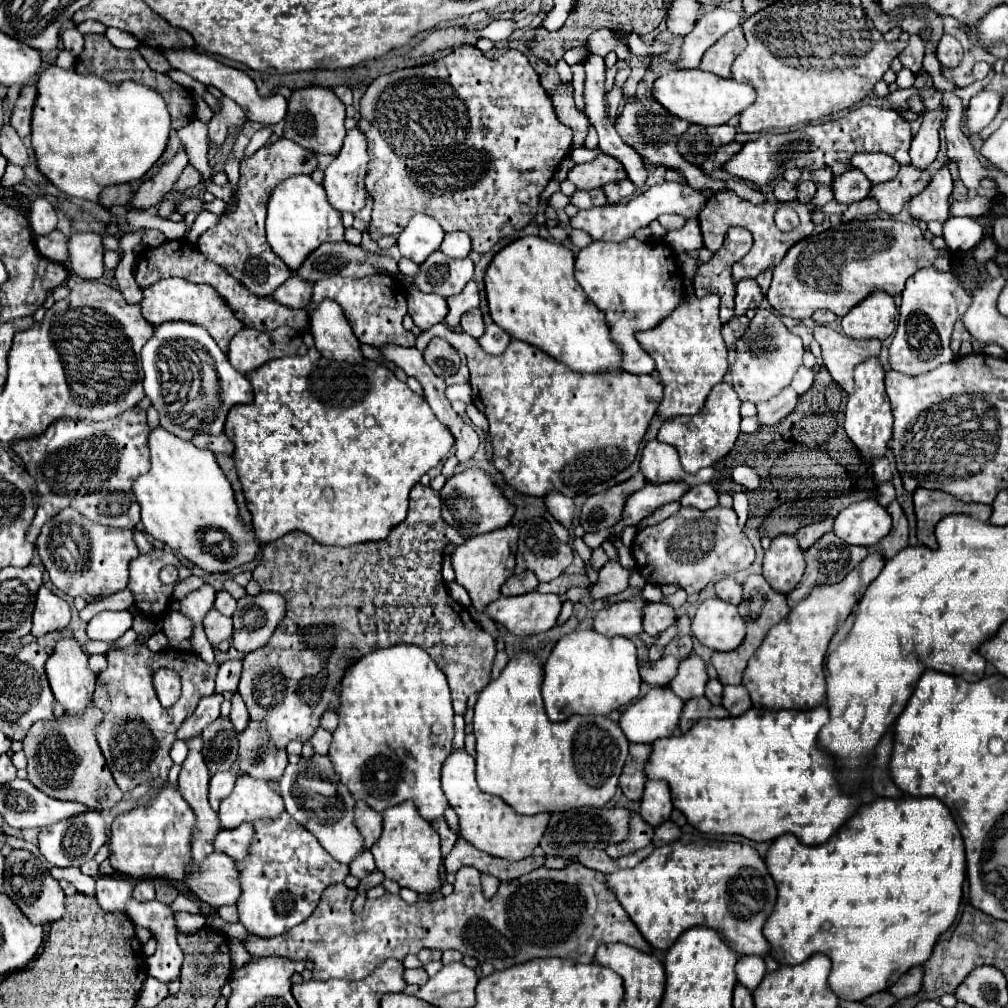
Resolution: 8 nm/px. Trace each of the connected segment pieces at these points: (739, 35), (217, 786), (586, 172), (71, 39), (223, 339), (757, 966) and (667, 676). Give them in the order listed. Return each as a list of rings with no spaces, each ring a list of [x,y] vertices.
[[[732,29],[724,37],[720,37],[702,57],[700,69],[716,73],[720,77],[730,77],[730,67],[734,59],[744,51],[746,39],[742,29]]]
[[[238,759],[234,761],[234,765],[228,771],[212,775],[212,779],[210,779],[210,805],[212,805],[214,811],[218,811],[220,801],[232,793],[234,783],[236,783],[236,779],[240,775],[244,775],[244,771],[240,769],[240,761]]]
[[[600,153],[594,161],[574,165],[568,171],[568,181],[576,185],[576,189],[586,191],[586,189],[598,189],[610,181],[622,181],[626,179],[624,167],[610,155]]]
[[[76,27],[64,29],[62,43],[64,43],[64,49],[70,51],[74,57],[78,57],[82,53],[82,49],[84,49],[84,37],[80,35],[80,31]]]
[[[162,279],[156,285],[148,287],[142,299],[142,315],[154,327],[168,321],[186,321],[200,325],[212,335],[212,339],[224,353],[228,351],[228,343],[232,341],[232,337],[244,327],[210,285],[196,285],[184,279]]]
[[[742,955],[736,965],[738,983],[742,983],[748,991],[754,991],[766,975],[766,965],[760,955]]]
[[[664,655],[656,663],[646,663],[646,665],[640,667],[642,681],[646,681],[650,685],[664,687],[664,685],[668,685],[676,677],[678,665],[680,665],[680,659],[676,659],[672,655]]]

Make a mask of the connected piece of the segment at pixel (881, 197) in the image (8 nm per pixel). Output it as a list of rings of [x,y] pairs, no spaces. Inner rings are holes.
[[[906,165],[906,167],[900,167],[900,173],[896,175],[896,179],[874,185],[868,197],[876,199],[882,213],[894,217],[902,211],[906,201],[910,201],[920,191],[924,191],[928,181],[930,181],[930,175],[926,171]]]

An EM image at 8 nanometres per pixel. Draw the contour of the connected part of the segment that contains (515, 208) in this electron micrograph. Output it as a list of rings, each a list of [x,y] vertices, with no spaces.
[[[460,45],[460,47],[454,47],[452,51],[444,53],[442,57],[438,57],[430,63],[416,65],[416,67],[404,67],[404,69],[396,69],[394,73],[380,75],[378,79],[374,79],[368,85],[366,93],[362,95],[360,115],[362,117],[360,117],[358,127],[368,137],[370,161],[368,161],[368,173],[366,173],[366,191],[374,201],[368,235],[374,241],[378,241],[384,235],[398,237],[412,215],[426,213],[426,215],[434,217],[446,233],[456,233],[456,231],[468,233],[468,237],[472,239],[472,249],[476,253],[488,253],[500,239],[514,235],[516,231],[524,229],[534,219],[538,205],[540,205],[538,197],[544,191],[544,187],[548,185],[548,181],[554,177],[560,161],[568,155],[570,143],[572,143],[572,129],[568,129],[566,125],[562,125],[558,121],[554,107],[552,107],[552,101],[538,81],[538,73],[532,69],[528,59],[516,49],[504,51],[504,55],[500,55],[500,59],[486,59],[484,53],[480,49],[476,49],[474,45]]]

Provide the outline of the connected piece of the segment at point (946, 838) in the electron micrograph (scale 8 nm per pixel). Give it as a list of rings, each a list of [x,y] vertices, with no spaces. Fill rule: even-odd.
[[[878,797],[878,799],[862,805],[858,809],[858,813],[846,825],[842,825],[826,843],[804,845],[794,835],[786,833],[786,835],[780,835],[778,839],[774,839],[774,843],[770,847],[772,847],[772,851],[768,849],[766,865],[768,865],[768,871],[772,873],[776,885],[778,885],[778,901],[776,901],[776,909],[772,911],[772,915],[768,917],[766,925],[764,925],[764,935],[766,935],[766,939],[772,947],[772,953],[782,953],[784,965],[796,965],[796,963],[806,961],[812,953],[824,951],[824,955],[828,955],[830,961],[832,961],[828,985],[834,989],[834,993],[840,999],[862,1001],[864,997],[868,997],[872,993],[884,991],[890,985],[894,973],[902,975],[910,967],[922,965],[930,957],[936,939],[946,929],[950,929],[950,925],[954,923],[954,919],[958,915],[958,907],[960,907],[960,899],[962,899],[962,887],[964,887],[964,879],[966,879],[964,841],[962,841],[962,835],[958,831],[958,825],[954,823],[954,819],[950,815],[950,809],[942,801],[936,801],[936,797],[902,797],[902,799]]]

